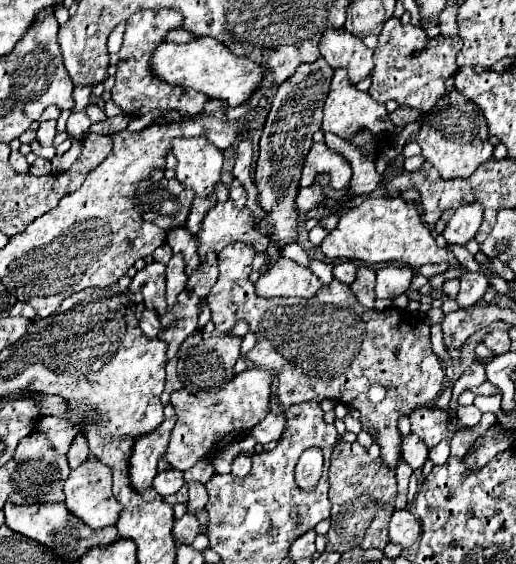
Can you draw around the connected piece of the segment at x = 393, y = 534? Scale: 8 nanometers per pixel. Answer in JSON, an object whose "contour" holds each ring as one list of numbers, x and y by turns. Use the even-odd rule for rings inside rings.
{"contour":[[394,510,388,526,388,538,394,544,410,546,420,538,420,522,406,510]]}

